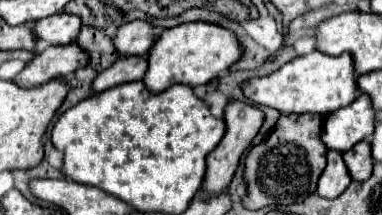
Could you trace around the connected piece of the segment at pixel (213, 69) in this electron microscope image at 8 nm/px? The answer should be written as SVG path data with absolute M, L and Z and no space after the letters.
M189 22L161 32L155 44L147 54L147 74L143 76L143 84L151 94L159 94L167 90L171 84L187 84L191 88L207 84L217 78L219 72L227 70L241 56L241 46L237 38L215 24L207 22Z

